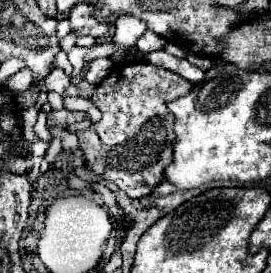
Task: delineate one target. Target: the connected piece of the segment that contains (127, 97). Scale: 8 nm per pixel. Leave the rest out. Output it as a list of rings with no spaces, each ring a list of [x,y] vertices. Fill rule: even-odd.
[[[151,62],[113,64],[109,76],[97,84],[91,94],[91,102],[101,110],[103,118],[89,130],[77,132],[87,168],[111,180],[131,198],[151,194],[163,180],[163,170],[173,160],[175,132],[167,104],[187,94],[191,88],[193,84],[185,78]]]

